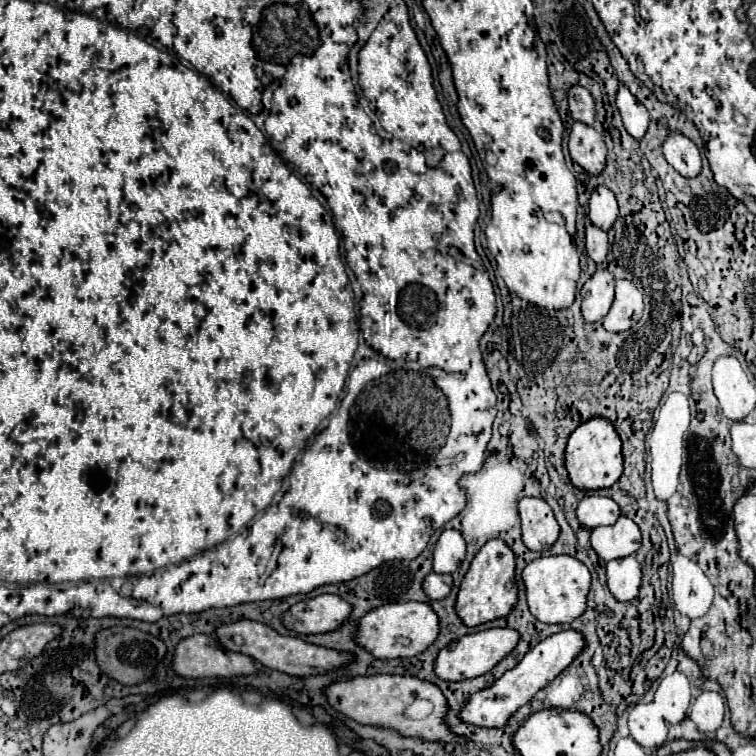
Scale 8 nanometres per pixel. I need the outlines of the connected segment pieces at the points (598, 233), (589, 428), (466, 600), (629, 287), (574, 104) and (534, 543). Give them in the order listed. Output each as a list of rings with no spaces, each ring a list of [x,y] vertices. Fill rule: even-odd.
[[[589,224],[587,230],[585,230],[585,236],[587,236],[587,256],[595,262],[595,264],[601,264],[605,258],[607,258],[607,252],[609,252],[609,242],[607,242],[607,232],[603,232],[601,228]]]
[[[591,418],[583,422],[567,442],[565,466],[569,472],[569,480],[579,490],[599,490],[611,488],[621,472],[623,472],[623,456],[621,456],[621,438],[615,432],[613,424],[607,418]]]
[[[499,538],[489,540],[473,558],[467,570],[459,594],[457,594],[457,614],[465,626],[481,626],[485,622],[505,618],[517,604],[517,582],[515,582],[515,554]]]
[[[631,280],[615,282],[615,300],[603,320],[607,332],[625,332],[633,328],[643,314],[643,296]]]
[[[573,86],[569,90],[569,110],[571,110],[573,120],[583,122],[587,126],[591,126],[593,120],[595,120],[595,104],[593,104],[593,98],[581,86]]]
[[[521,498],[519,514],[525,546],[537,552],[549,550],[559,538],[559,524],[551,506],[543,498]]]

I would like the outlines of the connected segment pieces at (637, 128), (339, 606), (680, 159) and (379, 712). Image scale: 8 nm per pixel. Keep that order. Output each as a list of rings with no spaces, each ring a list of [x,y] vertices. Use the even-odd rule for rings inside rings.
[[[621,86],[617,92],[617,108],[623,118],[625,130],[635,140],[641,140],[649,128],[649,112],[641,102],[635,100],[635,96],[629,92],[627,86]]]
[[[319,594],[311,600],[303,600],[303,602],[297,602],[295,606],[291,606],[285,614],[283,614],[283,624],[297,632],[297,634],[325,634],[325,632],[333,632],[337,630],[351,614],[351,606],[349,602],[345,602],[341,596],[337,594]]]
[[[669,134],[663,144],[665,160],[685,178],[695,178],[701,172],[701,154],[697,146],[683,134]]]
[[[377,674],[377,676],[359,676],[359,678],[343,678],[327,688],[327,698],[329,704],[345,714],[347,718],[367,724],[367,726],[379,726],[379,728],[393,728],[401,736],[411,736],[411,738],[421,738],[429,742],[455,742],[455,744],[465,744],[465,738],[453,734],[449,726],[445,726],[445,714],[449,712],[449,704],[445,702],[443,692],[421,678],[415,676],[391,676],[391,674]],[[423,698],[433,704],[433,712],[423,718],[423,720],[411,720],[405,716],[405,710],[413,700]]]

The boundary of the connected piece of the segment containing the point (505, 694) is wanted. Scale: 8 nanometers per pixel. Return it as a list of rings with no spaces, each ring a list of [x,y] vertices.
[[[563,630],[557,632],[545,640],[541,640],[533,650],[529,650],[523,660],[509,672],[505,672],[493,686],[475,692],[469,702],[463,706],[461,710],[461,718],[469,724],[477,724],[477,726],[489,726],[489,728],[501,728],[507,724],[507,720],[527,702],[531,702],[531,698],[543,688],[547,686],[551,680],[555,680],[575,658],[577,654],[581,654],[581,650],[585,648],[585,638],[581,632],[577,630]]]

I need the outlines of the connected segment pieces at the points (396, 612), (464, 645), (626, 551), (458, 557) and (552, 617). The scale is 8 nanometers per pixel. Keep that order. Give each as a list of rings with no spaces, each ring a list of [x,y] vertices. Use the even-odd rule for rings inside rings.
[[[397,602],[379,606],[361,618],[357,644],[367,648],[375,658],[409,658],[425,652],[437,640],[437,634],[439,618],[427,602]]]
[[[489,628],[483,632],[467,634],[451,642],[447,648],[439,652],[435,662],[435,674],[447,682],[457,682],[457,680],[467,680],[467,678],[477,678],[481,674],[487,674],[499,660],[503,660],[517,646],[519,638],[521,636],[513,628]]]
[[[619,516],[619,520],[613,526],[593,528],[591,546],[605,562],[625,558],[639,550],[641,530],[631,518]]]
[[[443,530],[433,552],[433,570],[453,574],[465,558],[465,540],[457,530]]]
[[[541,556],[529,562],[523,570],[523,582],[527,588],[527,602],[531,614],[545,624],[573,622],[587,610],[587,594],[591,588],[591,574],[583,562],[573,556]]]

